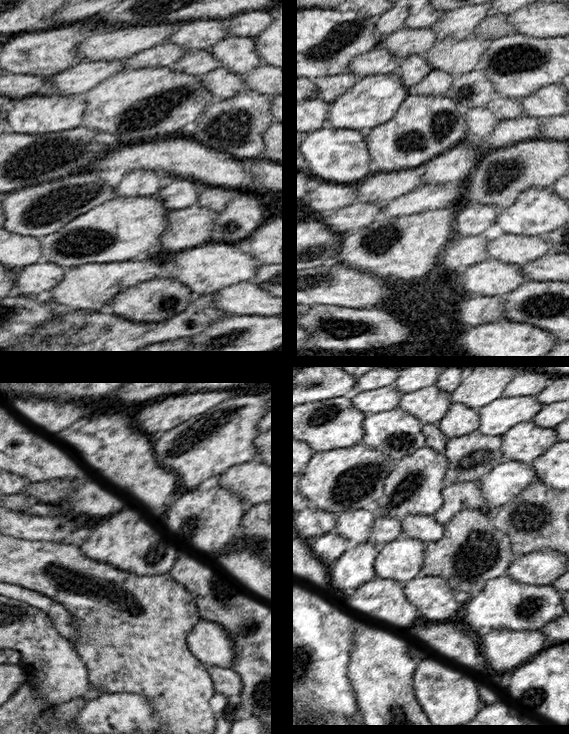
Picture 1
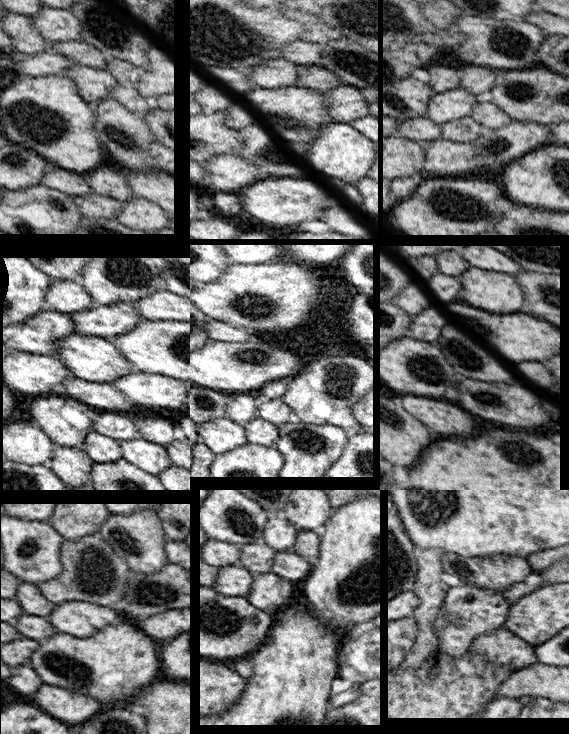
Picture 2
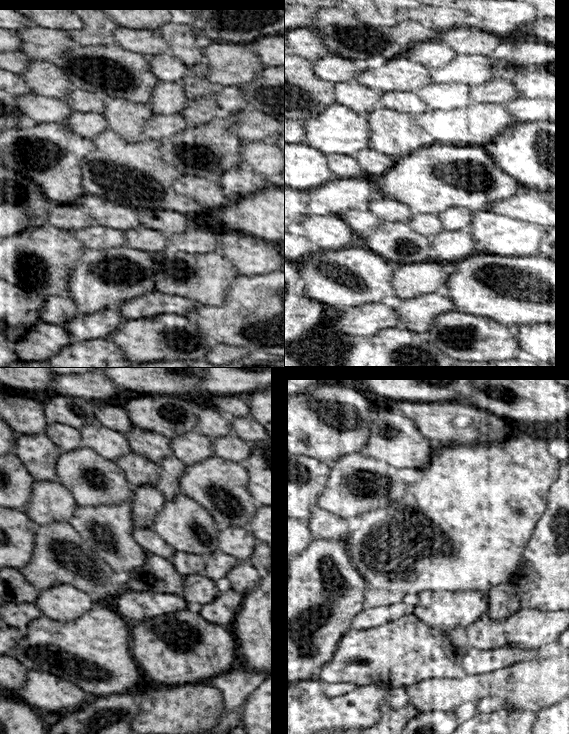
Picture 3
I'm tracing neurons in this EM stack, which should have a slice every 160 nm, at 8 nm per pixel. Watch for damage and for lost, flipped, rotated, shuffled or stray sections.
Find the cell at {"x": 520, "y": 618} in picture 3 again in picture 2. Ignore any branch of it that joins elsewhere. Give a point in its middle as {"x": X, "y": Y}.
{"x": 544, "y": 613}

